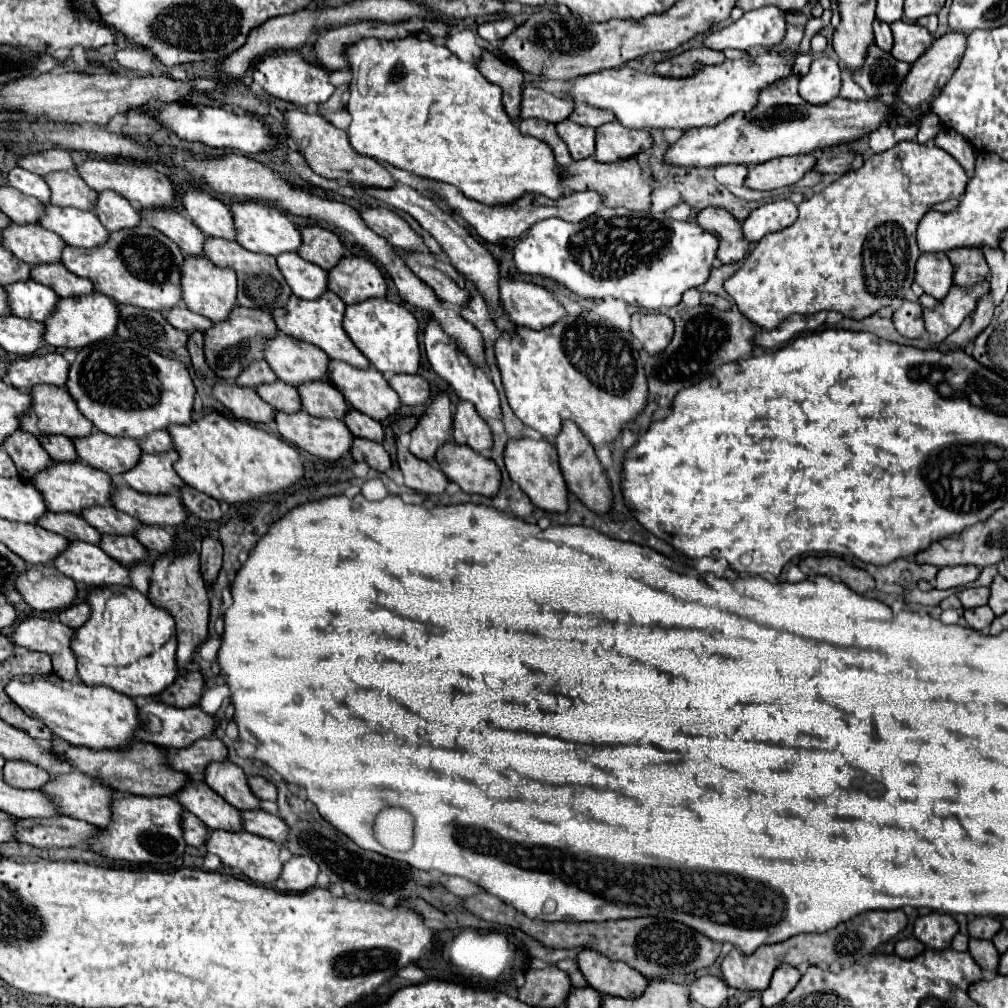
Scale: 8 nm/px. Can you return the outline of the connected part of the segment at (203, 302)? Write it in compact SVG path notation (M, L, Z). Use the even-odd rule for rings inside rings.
M185 256L181 264L181 290L183 290L183 302L189 310L203 314L211 322L225 320L227 312L231 312L235 298L237 298L237 278L231 268L215 266L205 256Z

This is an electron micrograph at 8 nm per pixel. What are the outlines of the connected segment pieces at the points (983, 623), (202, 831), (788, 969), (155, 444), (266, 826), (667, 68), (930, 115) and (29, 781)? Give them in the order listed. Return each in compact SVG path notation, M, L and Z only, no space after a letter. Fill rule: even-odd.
M989 606L969 608L969 610L965 610L963 616L965 616L965 620L967 620L967 626L973 628L973 630L983 630L983 628L987 628L987 626L993 622L993 618L995 618L995 614L991 612Z
M191 812L181 814L181 828L183 828L185 842L195 848L201 848L203 840L207 840L207 836L209 836L209 828Z
M781 964L771 978L771 984L763 990L761 998L763 998L763 1006L775 1006L779 1004L793 988L795 984L801 980L801 972L791 966L791 964Z
M157 430L157 432L151 432L149 436L145 436L143 440L139 440L139 448L143 452L169 452L169 450L173 450L173 444L165 430Z
M253 808L253 810L245 810L241 812L243 818L243 830L269 838L273 842L283 842L283 834L287 836L287 824L279 822L279 816L269 814L261 808Z
M699 46L683 54L677 54L671 60L657 62L655 72L661 76L671 76L671 78L687 78L699 72L707 64L721 64L721 60L725 60L723 52L715 52L715 50L707 50Z
M925 112L923 118L921 118L921 124L919 124L919 132L917 132L917 142L919 144L927 144L935 138L935 132L941 130L941 122L939 122L939 116L935 112Z
M7 760L1 772L9 786L23 790L39 790L49 780L49 774L43 768L25 760Z

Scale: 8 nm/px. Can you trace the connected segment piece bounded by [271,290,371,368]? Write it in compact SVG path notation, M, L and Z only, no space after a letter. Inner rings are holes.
M327 290L317 300L303 300L303 298L291 296L285 306L271 310L271 316L273 316L273 320L275 320L275 324L277 324L277 328L281 332L285 332L285 334L289 334L289 336L293 336L297 340L319 346L329 358L347 362L347 364L351 364L355 368L371 366L371 364L367 364L367 358L361 356L361 352L355 348L351 338L343 332L343 326L341 326L343 312L345 312L343 300L339 300L339 296L335 296L333 292Z

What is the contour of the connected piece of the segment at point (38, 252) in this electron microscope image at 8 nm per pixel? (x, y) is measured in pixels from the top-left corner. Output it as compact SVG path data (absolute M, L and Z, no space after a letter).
M11 222L1 232L1 246L5 246L19 260L31 266L59 262L59 256L65 248L59 236L43 230L39 224L15 224L15 222Z

